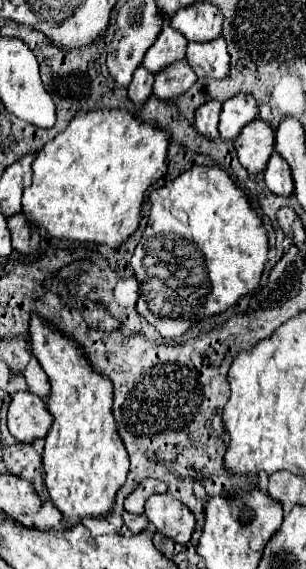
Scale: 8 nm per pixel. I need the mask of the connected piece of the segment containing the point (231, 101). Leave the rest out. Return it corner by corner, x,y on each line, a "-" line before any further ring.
240,94
240,96
228,98
220,112
220,138
234,140
240,134
240,130
250,120
256,118
256,114
258,114
258,108
256,108
254,96

